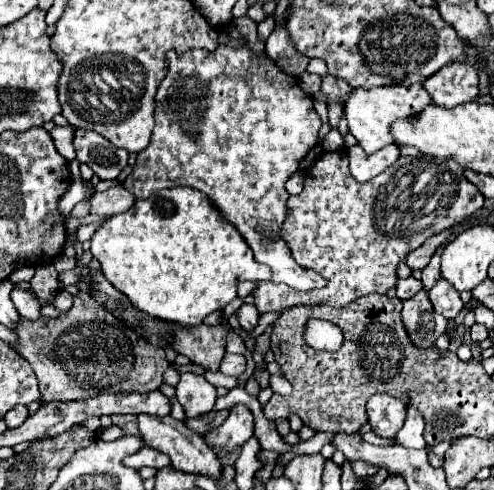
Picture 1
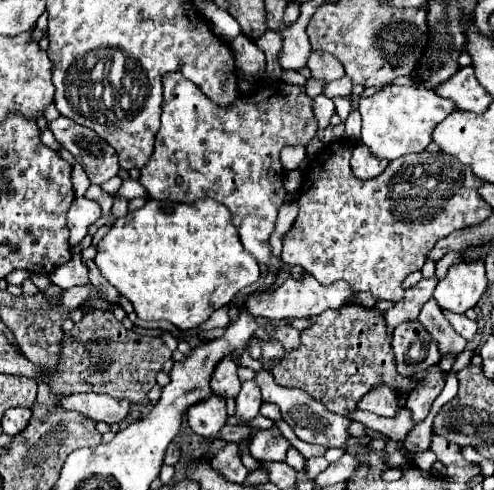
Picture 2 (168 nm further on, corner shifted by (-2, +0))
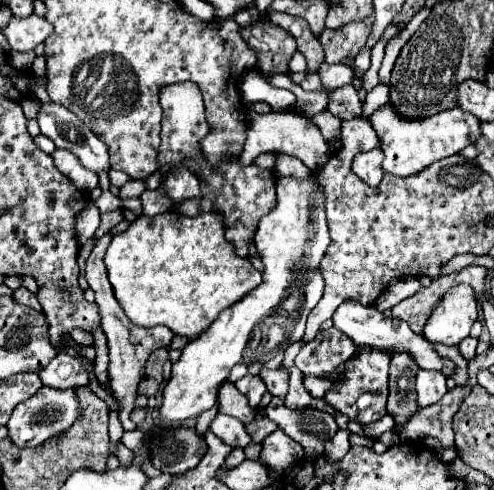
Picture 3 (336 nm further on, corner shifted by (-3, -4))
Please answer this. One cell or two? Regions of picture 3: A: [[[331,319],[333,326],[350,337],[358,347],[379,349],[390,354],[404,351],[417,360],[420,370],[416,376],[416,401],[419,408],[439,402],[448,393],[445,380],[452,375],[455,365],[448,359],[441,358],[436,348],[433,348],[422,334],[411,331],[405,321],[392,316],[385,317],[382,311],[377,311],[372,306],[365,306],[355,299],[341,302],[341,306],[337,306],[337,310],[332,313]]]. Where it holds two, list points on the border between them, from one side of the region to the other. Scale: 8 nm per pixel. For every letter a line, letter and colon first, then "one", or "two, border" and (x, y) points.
A: two, border (420, 370), (423, 368), (439, 370), (446, 377)

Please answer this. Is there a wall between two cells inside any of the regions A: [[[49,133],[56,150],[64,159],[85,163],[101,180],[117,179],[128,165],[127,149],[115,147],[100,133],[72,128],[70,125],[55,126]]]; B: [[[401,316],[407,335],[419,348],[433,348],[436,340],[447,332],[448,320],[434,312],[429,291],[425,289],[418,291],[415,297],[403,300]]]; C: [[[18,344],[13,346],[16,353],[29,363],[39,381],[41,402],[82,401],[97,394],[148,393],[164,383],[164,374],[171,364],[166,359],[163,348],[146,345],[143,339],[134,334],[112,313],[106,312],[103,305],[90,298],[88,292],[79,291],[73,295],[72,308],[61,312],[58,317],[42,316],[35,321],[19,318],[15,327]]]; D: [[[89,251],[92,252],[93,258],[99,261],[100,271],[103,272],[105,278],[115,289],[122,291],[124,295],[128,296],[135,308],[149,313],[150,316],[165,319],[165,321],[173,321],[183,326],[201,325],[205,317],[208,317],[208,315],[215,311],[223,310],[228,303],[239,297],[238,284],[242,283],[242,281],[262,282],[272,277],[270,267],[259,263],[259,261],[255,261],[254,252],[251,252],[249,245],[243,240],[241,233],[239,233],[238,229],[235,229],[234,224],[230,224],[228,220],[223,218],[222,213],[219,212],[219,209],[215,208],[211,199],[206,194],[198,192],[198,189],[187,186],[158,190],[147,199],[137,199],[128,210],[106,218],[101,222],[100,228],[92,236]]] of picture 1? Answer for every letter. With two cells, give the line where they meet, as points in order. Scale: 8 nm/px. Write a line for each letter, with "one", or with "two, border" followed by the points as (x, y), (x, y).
A: two, border (75, 128), (72, 146), (76, 159)
B: one
C: one
D: one

